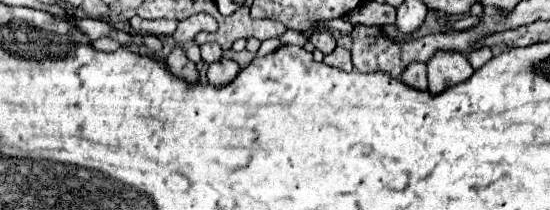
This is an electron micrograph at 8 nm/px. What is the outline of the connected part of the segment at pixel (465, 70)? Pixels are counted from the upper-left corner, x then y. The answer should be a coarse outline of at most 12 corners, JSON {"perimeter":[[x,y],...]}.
{"perimeter":[[438,51],[428,61],[430,93],[474,73],[464,53]]}

